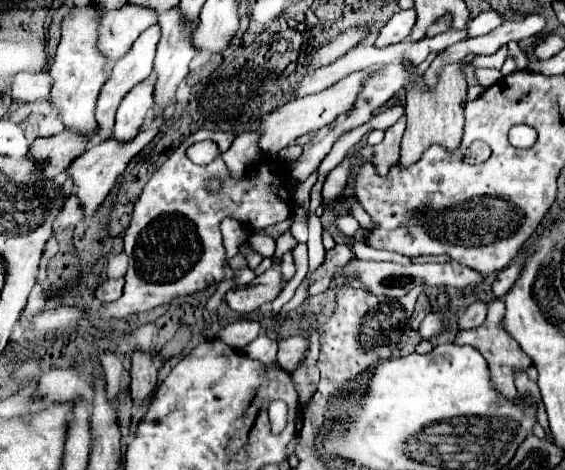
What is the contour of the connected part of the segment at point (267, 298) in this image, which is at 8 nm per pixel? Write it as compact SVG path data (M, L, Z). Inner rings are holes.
M269 268L261 276L255 276L247 286L231 288L225 296L231 310L239 314L247 314L257 310L261 304L273 302L283 288L283 280L279 268Z

